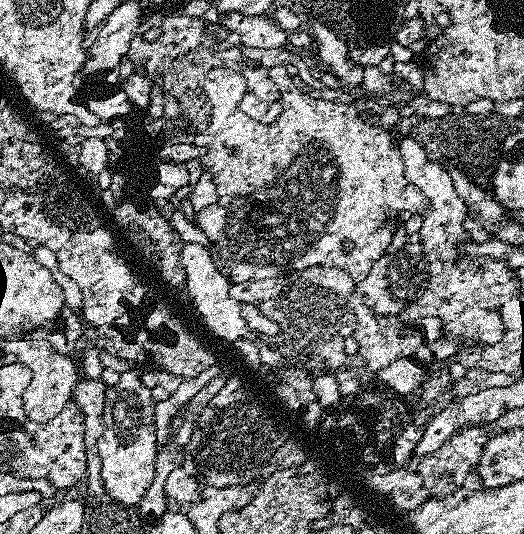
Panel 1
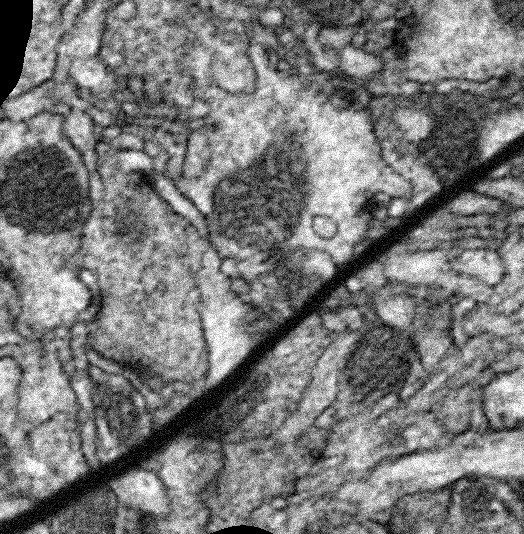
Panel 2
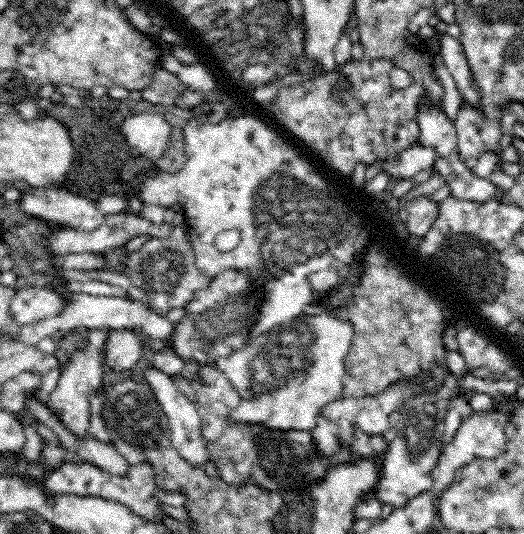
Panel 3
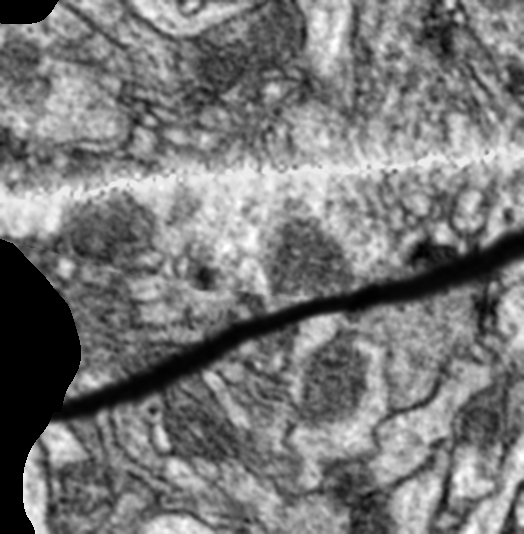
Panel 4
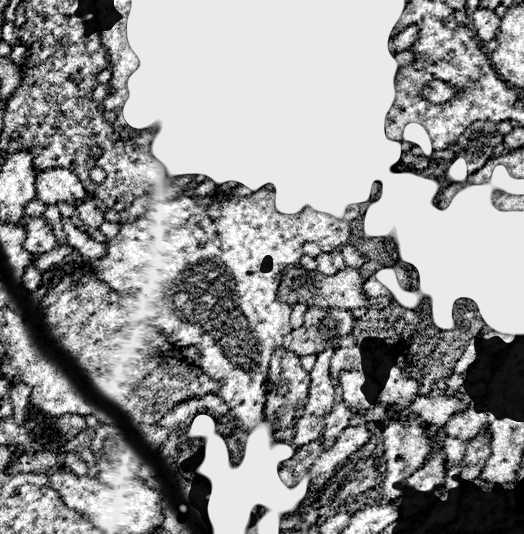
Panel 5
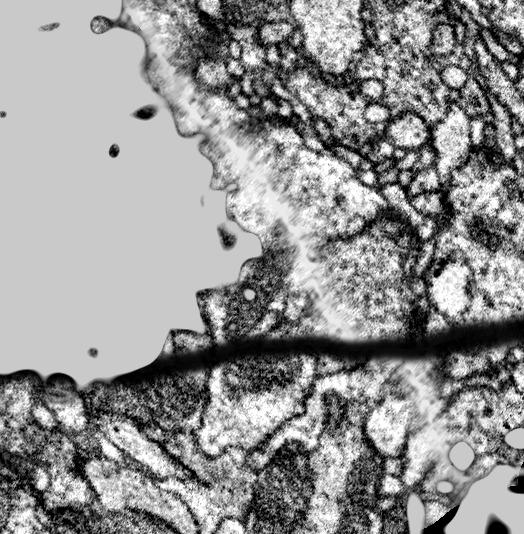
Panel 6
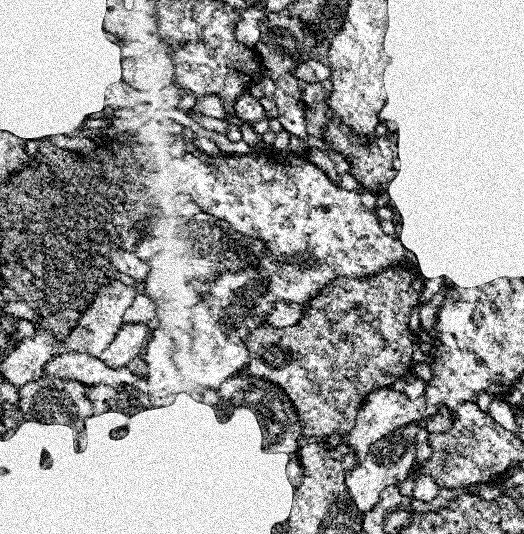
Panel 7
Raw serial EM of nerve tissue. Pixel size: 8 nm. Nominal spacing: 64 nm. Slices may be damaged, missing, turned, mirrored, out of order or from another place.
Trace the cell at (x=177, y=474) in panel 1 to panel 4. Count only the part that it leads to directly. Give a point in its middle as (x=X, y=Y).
(x=445, y=520)

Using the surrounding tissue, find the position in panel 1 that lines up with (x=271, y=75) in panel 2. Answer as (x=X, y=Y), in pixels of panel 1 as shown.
(x=295, y=99)

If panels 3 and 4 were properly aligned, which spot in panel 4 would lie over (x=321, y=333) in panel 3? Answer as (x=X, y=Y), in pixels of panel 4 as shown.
(x=362, y=350)

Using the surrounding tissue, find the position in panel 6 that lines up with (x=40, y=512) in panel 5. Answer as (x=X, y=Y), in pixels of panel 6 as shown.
(x=462, y=429)

